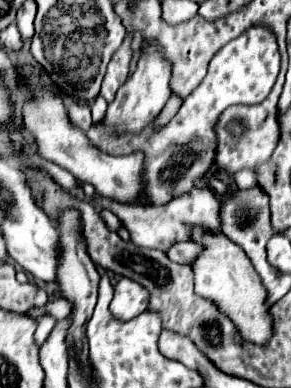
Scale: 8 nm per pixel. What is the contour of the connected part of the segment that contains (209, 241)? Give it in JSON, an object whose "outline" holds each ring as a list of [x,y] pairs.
{"outline":[[[202,226],[190,230],[190,240],[202,244],[196,262],[192,264],[196,294],[212,300],[214,304],[218,304],[218,308],[222,308],[222,312],[234,318],[234,324],[246,336],[246,340],[254,344],[266,344],[272,336],[272,320],[268,316],[266,290],[262,288],[260,276],[256,274],[246,252],[234,242],[230,242],[226,236],[220,236],[220,232],[212,232]]]}

